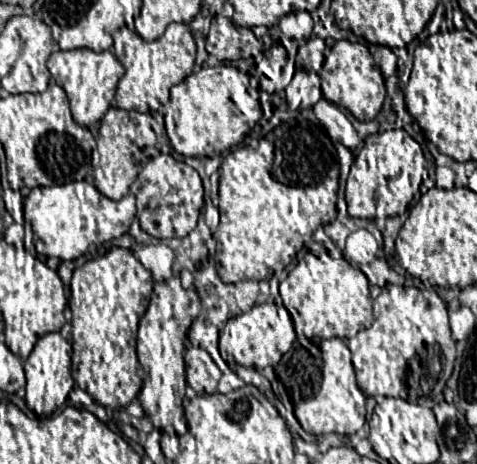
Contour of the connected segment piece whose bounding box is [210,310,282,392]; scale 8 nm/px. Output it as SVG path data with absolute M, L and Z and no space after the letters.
M251 310L251 312L241 313L234 317L232 316L225 325L217 324L219 326L220 355L210 356L222 373L224 368L230 368L246 384L254 385L260 391L265 392L271 389L271 383L260 373L260 370L267 366L275 367L275 364L280 361L282 354L277 350L277 336L275 336L271 324L267 322L267 318L259 310Z

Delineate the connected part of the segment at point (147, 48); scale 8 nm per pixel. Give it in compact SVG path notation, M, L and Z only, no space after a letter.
M169 24L165 34L153 42L143 40L137 32L129 28L119 28L113 34L113 52L125 68L125 76L117 86L117 106L121 110L155 112L167 104L171 86L183 82L195 64L195 40L187 24Z

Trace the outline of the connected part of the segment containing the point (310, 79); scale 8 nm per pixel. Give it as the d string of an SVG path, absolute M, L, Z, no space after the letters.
M296 70L285 88L285 96L290 110L311 108L323 97L319 75L314 71Z

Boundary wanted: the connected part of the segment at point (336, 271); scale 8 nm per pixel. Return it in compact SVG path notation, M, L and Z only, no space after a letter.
M309 250L305 258L289 272L289 284L301 298L297 312L305 322L307 338L351 338L359 330L373 324L369 282L361 270L353 268L343 258L333 260L325 250L319 254Z

